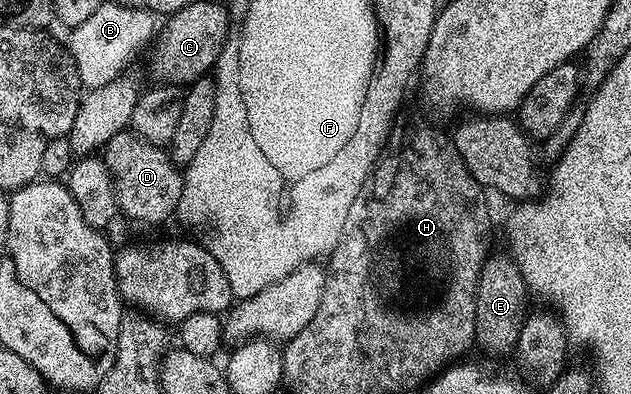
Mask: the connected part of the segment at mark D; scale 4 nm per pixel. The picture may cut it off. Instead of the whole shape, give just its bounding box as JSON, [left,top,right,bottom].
[102,131,184,225]

